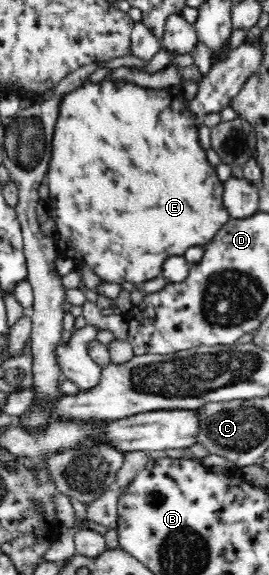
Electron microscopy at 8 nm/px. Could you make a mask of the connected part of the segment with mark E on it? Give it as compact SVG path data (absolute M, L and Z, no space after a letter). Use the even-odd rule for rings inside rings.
M103 80L98 83L85 82L81 87L67 94L61 102L59 116L53 130L51 142L51 156L48 166L49 196L48 203L50 214L56 222L57 231L54 236L57 253L65 258L74 259L78 265L89 266L102 282L131 282L141 284L161 275L161 266L170 256L184 256L185 251L191 246L203 247L211 241L222 226L231 218L223 205L222 194L224 182L217 177L216 167L207 161L206 151L199 143L198 128L202 120L187 110L187 120L175 120L175 98L167 88L143 88L135 83L121 80Z

